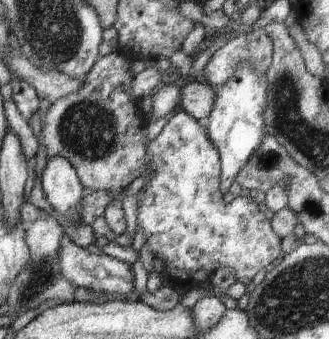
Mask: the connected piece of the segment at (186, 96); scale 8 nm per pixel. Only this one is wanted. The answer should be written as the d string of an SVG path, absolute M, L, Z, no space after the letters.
M201 78L180 87L179 104L187 114L200 122L206 121L215 99L216 89L209 87Z

